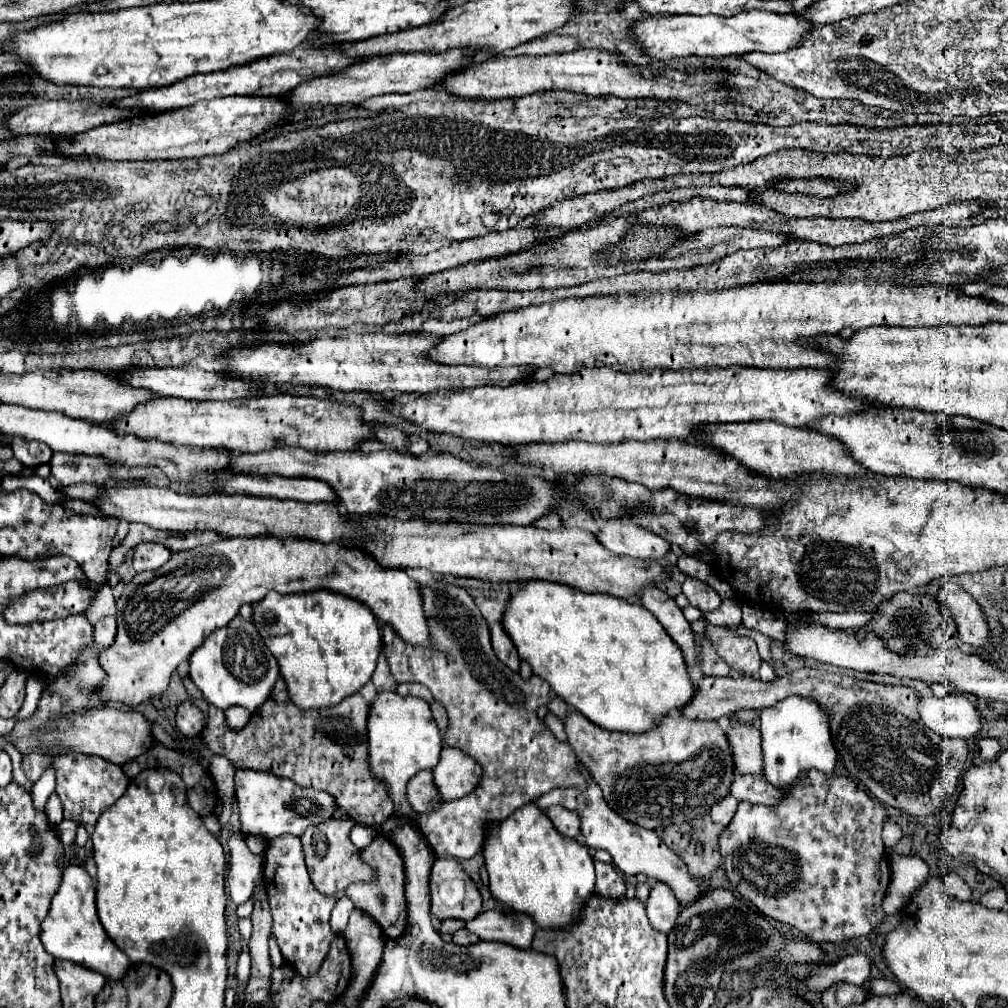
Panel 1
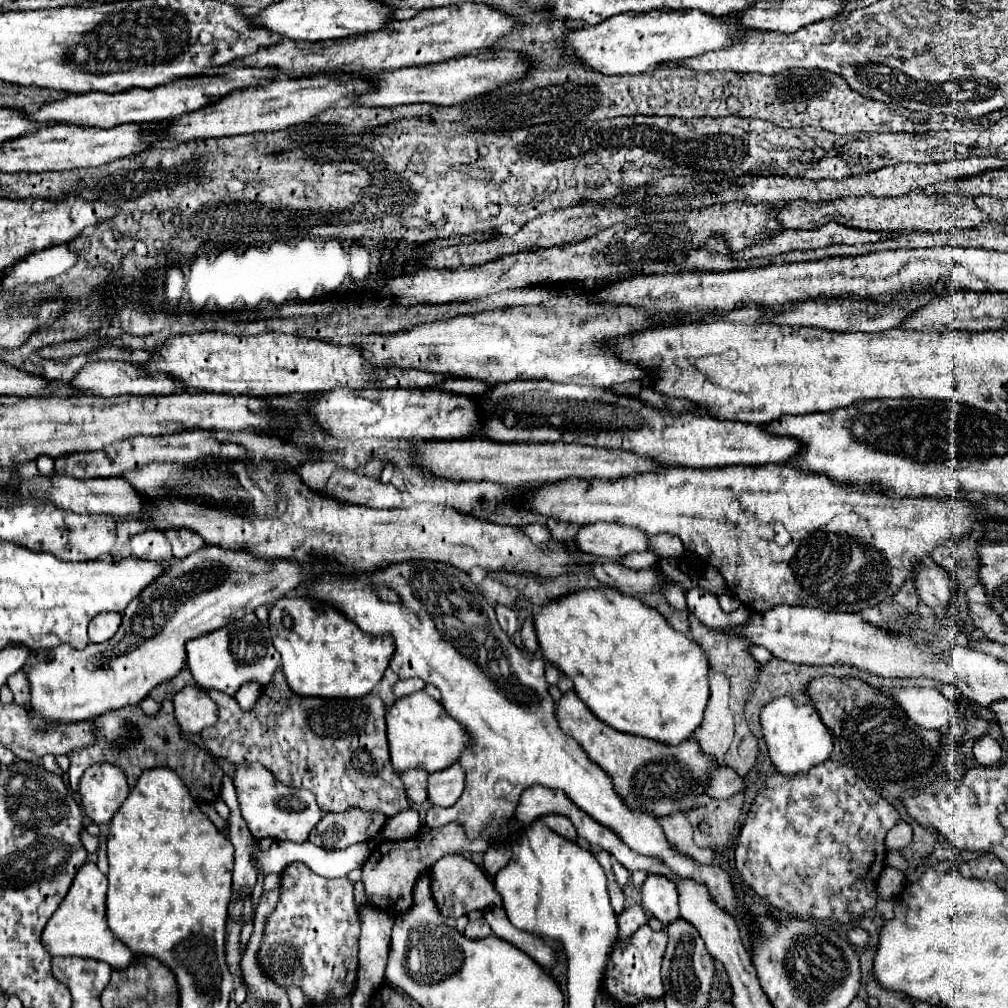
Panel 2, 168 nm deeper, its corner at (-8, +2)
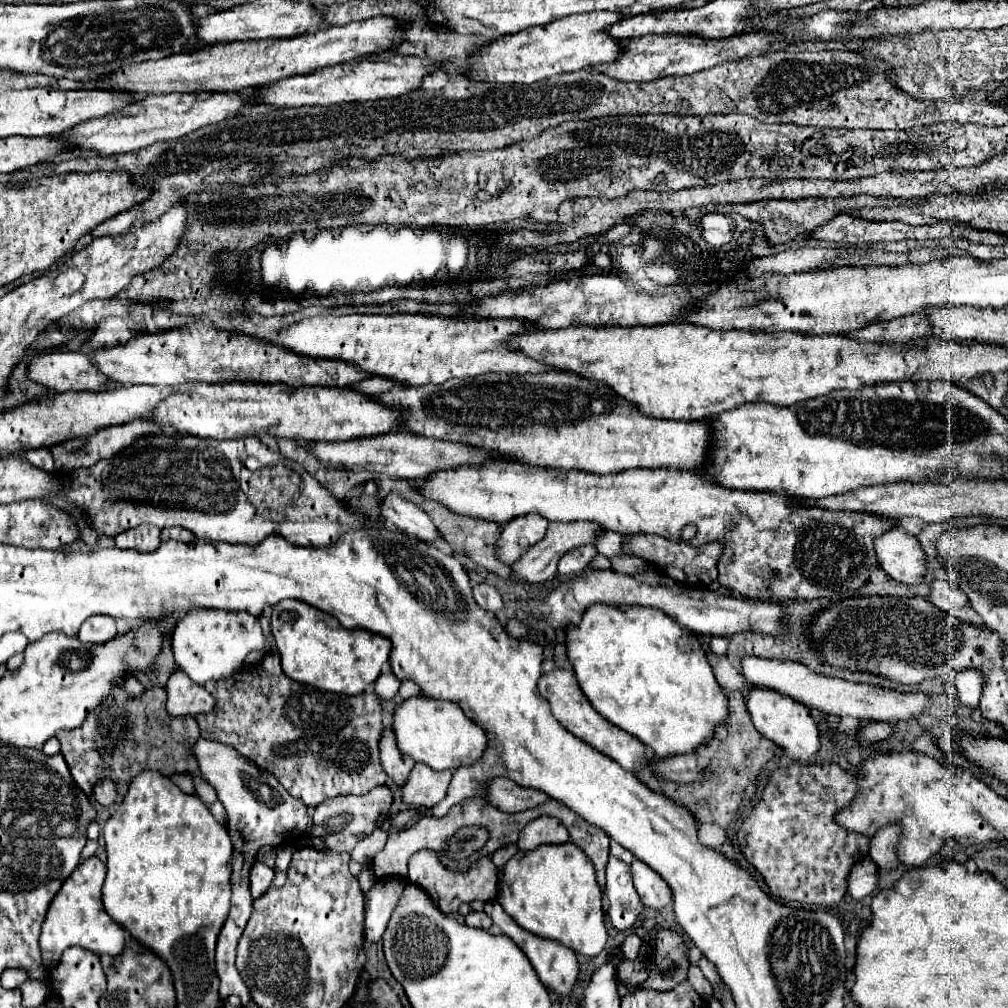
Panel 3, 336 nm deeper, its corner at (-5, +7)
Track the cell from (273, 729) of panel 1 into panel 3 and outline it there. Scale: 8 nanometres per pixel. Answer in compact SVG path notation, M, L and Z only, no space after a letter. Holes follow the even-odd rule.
M271 650L263 660L255 664L243 664L233 676L205 684L215 698L215 708L209 714L197 714L201 736L227 744L253 760L259 768L269 770L279 784L291 794L303 800L307 806L317 806L325 798L339 794L367 794L375 786L387 784L387 774L379 762L379 736L381 736L381 700L375 692L361 692L357 696L343 696L333 692L321 692L309 684L301 684L285 676L281 670L279 652ZM287 746L289 752L277 756L275 748Z

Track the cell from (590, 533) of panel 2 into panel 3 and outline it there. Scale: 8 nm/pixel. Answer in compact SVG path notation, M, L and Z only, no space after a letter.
M549 524L549 530L545 534L543 540L539 540L535 546L531 546L519 560L515 560L511 564L511 578L515 582L529 582L529 584L543 584L547 580L551 580L555 576L555 568L559 558L569 550L569 548L577 548L581 544L591 544L591 540L601 532L601 528L597 528L595 524Z

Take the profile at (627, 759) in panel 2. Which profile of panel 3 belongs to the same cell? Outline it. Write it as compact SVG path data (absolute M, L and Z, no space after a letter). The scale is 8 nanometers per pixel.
M553 668L551 672L547 672L539 678L537 688L539 688L541 696L551 704L551 712L557 718L557 722L565 730L569 730L573 736L581 738L583 742L587 742L595 750L607 754L609 758L613 758L615 762L619 762L627 770L635 770L635 766L647 766L651 762L651 758L647 756L645 746L635 736L623 732L621 728L613 726L607 718L603 718L601 714L595 712L595 708L589 704L589 700L581 692L581 688L577 684L577 678L573 676L573 670Z

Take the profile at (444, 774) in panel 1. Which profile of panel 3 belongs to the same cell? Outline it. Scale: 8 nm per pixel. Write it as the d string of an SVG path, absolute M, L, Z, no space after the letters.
M415 764L407 782L401 786L401 802L407 808L433 808L447 792L451 772L437 772L425 764Z

